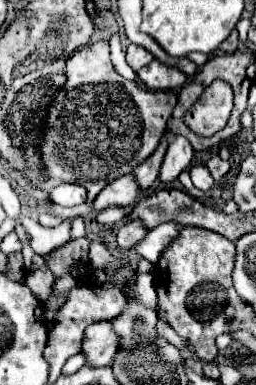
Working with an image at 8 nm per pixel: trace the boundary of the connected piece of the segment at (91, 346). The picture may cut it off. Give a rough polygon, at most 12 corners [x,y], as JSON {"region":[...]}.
{"region":[[113,321],[85,329],[83,355],[89,365],[111,365],[119,339]]}

